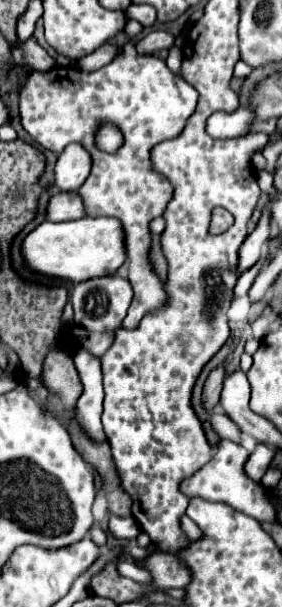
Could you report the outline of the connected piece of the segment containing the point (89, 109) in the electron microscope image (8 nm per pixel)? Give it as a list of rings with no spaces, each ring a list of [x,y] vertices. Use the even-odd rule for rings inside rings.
[[[127,43],[117,59],[113,59],[109,65],[105,65],[93,73],[83,73],[77,67],[53,67],[51,71],[45,71],[45,73],[31,71],[27,85],[25,85],[25,91],[21,91],[19,111],[21,111],[23,129],[41,147],[55,151],[55,153],[61,153],[69,143],[81,143],[91,153],[91,157],[93,157],[91,175],[87,177],[87,183],[83,183],[81,189],[77,191],[83,199],[85,215],[87,217],[115,217],[121,221],[121,227],[125,227],[125,249],[127,249],[127,257],[131,261],[129,281],[131,281],[131,287],[135,293],[133,303],[129,307],[129,313],[123,321],[125,329],[135,329],[145,313],[149,313],[149,311],[161,307],[161,303],[165,303],[163,283],[151,271],[151,265],[147,259],[147,249],[149,249],[149,241],[151,241],[149,221],[153,217],[159,217],[165,211],[173,189],[171,189],[171,183],[163,175],[159,175],[151,169],[149,151],[153,145],[157,145],[165,139],[173,139],[183,131],[185,121],[195,111],[197,97],[199,97],[197,91],[189,83],[185,83],[185,79],[173,75],[169,71],[169,67],[165,65],[165,61],[161,61],[155,55],[137,55],[133,43]],[[103,119],[109,119],[115,125],[119,125],[125,135],[125,143],[115,155],[103,153],[95,147],[95,129]]]

